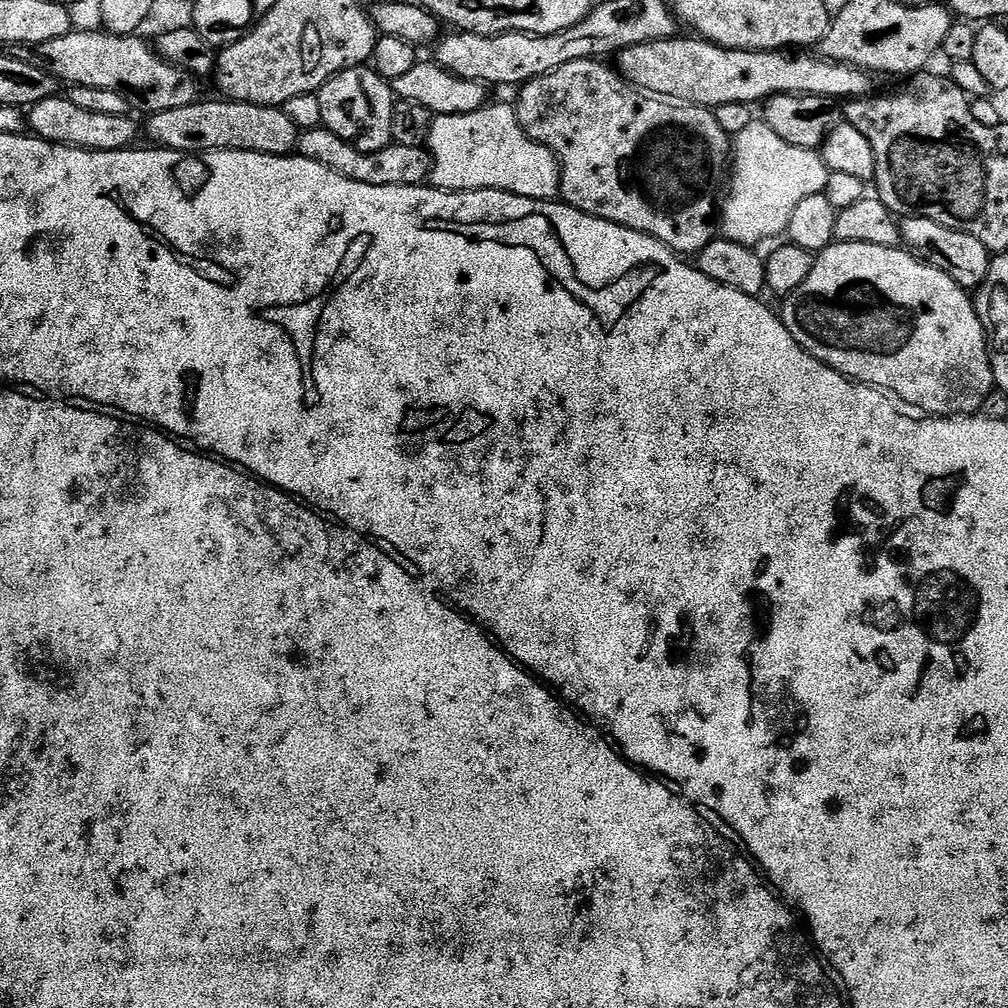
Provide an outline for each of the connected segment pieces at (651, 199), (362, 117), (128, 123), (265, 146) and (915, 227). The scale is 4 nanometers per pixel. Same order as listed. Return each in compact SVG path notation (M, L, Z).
M599 59L566 62L566 66L523 85L520 97L514 100L522 130L556 155L560 163L559 199L563 203L606 222L653 236L677 254L700 253L718 236L718 201L730 176L733 137L718 126L713 109L641 92L615 67L607 68L604 64L607 63Z
M371 67L348 68L345 72L339 72L319 88L318 95L321 102L321 125L338 134L338 138L353 144L358 151L377 152L392 143L392 85Z
M63 95L48 96L27 109L28 128L31 135L50 142L65 144L68 148L85 148L91 152L120 152L123 148L135 145L136 124L131 115L94 114L74 106Z
M201 98L190 106L178 106L178 110L162 110L149 115L148 136L157 148L168 148L171 152L199 154L202 152L257 152L267 156L290 156L297 151L301 129L284 113L283 107L267 108L257 104L243 104L237 100Z
M906 216L900 220L900 239L903 247L917 260L942 270L942 274L946 274L946 278L953 280L959 288L979 289L984 279L988 277L993 253L989 252L986 246L982 246L978 238L970 238L970 234L962 234L958 230L938 226L938 222L930 222L930 218Z

